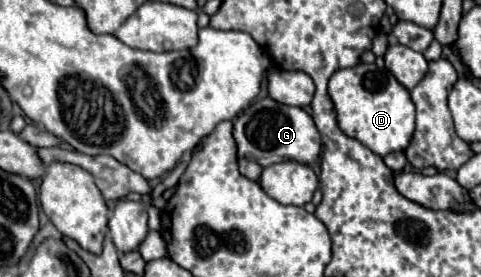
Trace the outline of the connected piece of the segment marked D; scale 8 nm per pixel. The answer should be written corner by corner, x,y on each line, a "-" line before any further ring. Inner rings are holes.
357,64
347,70
337,70
329,78
327,92
337,114
337,124
345,136
359,140
379,156
407,148
415,132
415,106
409,90
403,88
387,68

